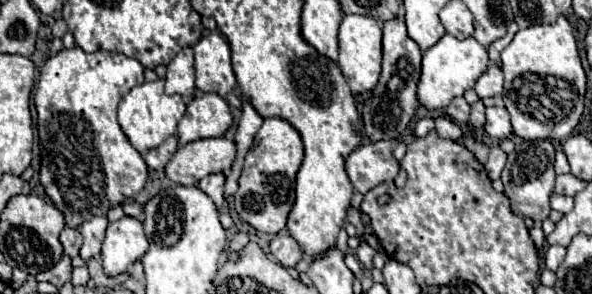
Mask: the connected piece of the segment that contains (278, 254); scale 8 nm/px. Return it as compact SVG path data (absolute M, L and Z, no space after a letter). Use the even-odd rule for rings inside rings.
M280 231L272 243L270 243L270 253L284 265L284 267L294 267L300 259L304 259L304 249L290 237L288 231Z

